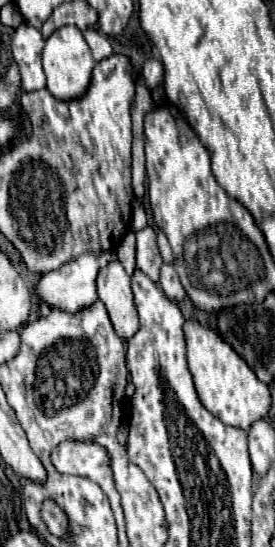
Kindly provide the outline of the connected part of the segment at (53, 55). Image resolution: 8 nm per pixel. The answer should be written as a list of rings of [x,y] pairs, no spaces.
[[[61,26],[59,30],[55,30],[45,40],[41,60],[43,60],[43,70],[45,70],[45,76],[47,76],[47,90],[53,98],[57,98],[57,100],[79,98],[85,92],[85,88],[89,86],[91,70],[95,66],[95,60],[93,60],[91,50],[89,50],[89,46],[87,46],[79,28]]]

